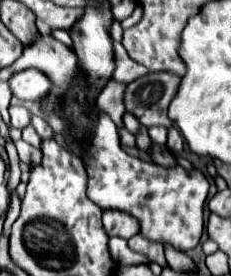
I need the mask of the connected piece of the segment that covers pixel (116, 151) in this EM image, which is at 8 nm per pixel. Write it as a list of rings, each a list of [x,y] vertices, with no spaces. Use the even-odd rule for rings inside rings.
[[[99,112],[95,136],[83,162],[89,176],[89,200],[101,210],[125,210],[137,218],[141,236],[163,246],[169,244],[179,252],[187,252],[199,244],[203,234],[203,202],[209,192],[209,182],[199,170],[187,172],[181,166],[161,168],[153,162],[129,156],[121,148],[115,122],[105,112]]]

